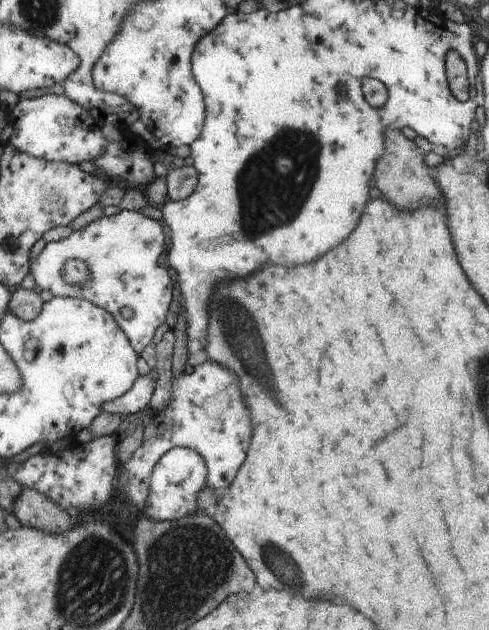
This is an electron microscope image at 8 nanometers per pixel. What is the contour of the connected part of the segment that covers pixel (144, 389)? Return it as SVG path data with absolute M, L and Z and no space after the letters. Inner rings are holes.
M152 371L145 375L139 375L132 388L126 394L111 400L109 403L104 403L101 406L101 412L130 415L143 411L146 406L149 406L155 391L156 380L154 378L156 378L156 374Z

